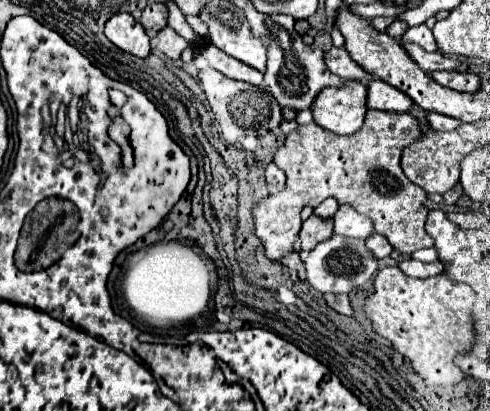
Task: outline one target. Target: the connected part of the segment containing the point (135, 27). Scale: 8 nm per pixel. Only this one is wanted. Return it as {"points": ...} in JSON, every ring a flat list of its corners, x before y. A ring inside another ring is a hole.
{"points":[[126,12,114,14,106,22,104,34,124,52,130,52,138,58,146,58,150,54,150,38,144,32,142,24,134,20,132,14,126,14]]}

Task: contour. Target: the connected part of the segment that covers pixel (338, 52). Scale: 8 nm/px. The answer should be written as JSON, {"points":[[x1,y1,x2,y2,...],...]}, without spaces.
{"points":[[332,48,324,54,324,58,326,58,326,66,342,80,360,80,362,84,368,84,370,80,374,80,372,74,368,74,364,68,360,68,360,64,356,64,350,58,346,48]]}

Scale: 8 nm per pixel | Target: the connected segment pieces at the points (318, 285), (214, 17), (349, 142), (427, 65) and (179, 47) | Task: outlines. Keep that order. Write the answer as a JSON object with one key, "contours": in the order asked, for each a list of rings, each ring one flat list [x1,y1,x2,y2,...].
{"contours":[[[338,234,320,242,308,254,304,264,306,264,306,278,308,278,310,286,322,294,326,294,326,292,334,292,334,294,350,292,350,290,366,284,378,272,378,260,376,260,376,256,372,256,372,250,364,244,364,240,346,238,346,236,338,236]],[[208,4,200,12,200,20,208,26,208,38,214,46,264,72,266,48,252,36,250,24,240,8,234,4]],[[368,110,366,122,362,130,358,130,352,136,338,136,334,132,328,132,320,128,318,124,298,126,298,130,290,136,286,136,284,146,278,148,274,154,276,164,286,172,288,182,284,190,280,190,276,196,262,198,258,206,254,208,254,224,256,224,256,236,262,240,266,248,266,256,270,260,280,260,286,252,292,250,296,244,294,236,300,232,300,212,304,206,318,206,322,200,334,196,340,204,352,204,360,214,368,216,374,222,374,230,388,238,388,242,402,254,412,254,420,248,434,246,434,240,426,234,425,222,428,216,428,194,412,184,400,166,400,154,402,148,408,144,414,144,414,140,420,140,424,136,420,122,410,114,396,114,396,112,384,112,384,110]],[[404,44,406,52,410,54,410,58,420,66,424,68,428,74,436,72,436,70,444,70,444,72,452,72,452,70,458,70,462,64,452,58,452,56,444,56,440,52,426,52,422,50,420,46,416,44]],[[166,26,166,28,162,28,162,30,156,34,154,48,162,50,162,52,164,52,168,58,172,58,172,60,178,60,180,54,188,48,188,42,186,42,180,34,176,34,170,26]]]}

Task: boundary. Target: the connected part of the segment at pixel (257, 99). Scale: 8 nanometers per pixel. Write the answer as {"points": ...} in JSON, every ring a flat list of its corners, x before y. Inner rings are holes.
{"points":[[214,68,200,70,200,86,206,92,214,118,218,120,218,124,222,128,222,136,230,144,238,144,242,136,250,136,250,134,258,136,258,130,270,132,270,130,278,128,280,122,284,120,282,108,280,108,280,104,276,104,274,96,268,96,268,92,264,92,262,88,252,86,248,82,226,78,224,74,220,74]]}

